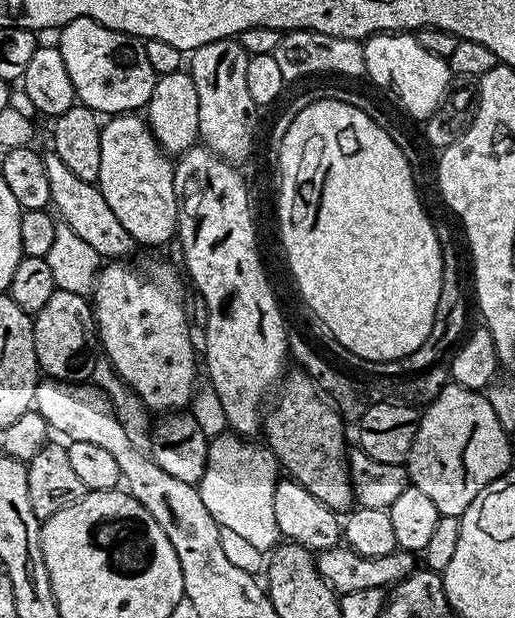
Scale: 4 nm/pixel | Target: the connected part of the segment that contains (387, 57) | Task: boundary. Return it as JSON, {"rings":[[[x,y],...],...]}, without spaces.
{"rings":[[[381,32],[367,37],[362,46],[366,79],[371,79],[379,88],[388,88],[413,119],[426,122],[442,106],[453,84],[451,67],[446,60],[437,58],[437,54],[424,50],[414,34]]]}

